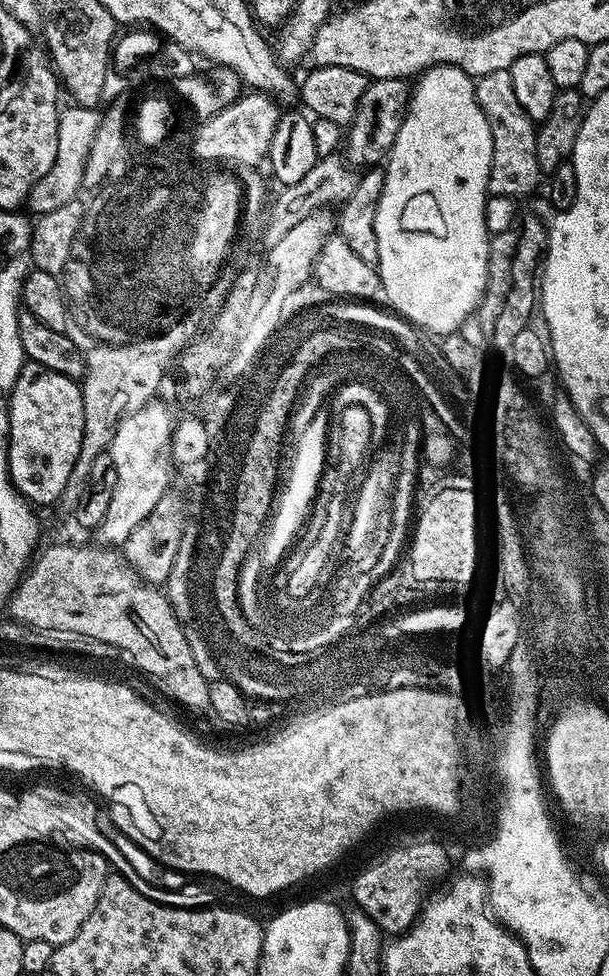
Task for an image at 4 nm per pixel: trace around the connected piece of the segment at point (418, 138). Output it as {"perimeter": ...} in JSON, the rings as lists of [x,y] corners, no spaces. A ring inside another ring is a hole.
{"perimeter":[[[434,64],[431,68],[425,68],[419,73],[416,82],[417,84],[414,84],[410,92],[408,111],[404,114],[402,126],[394,138],[394,146],[388,151],[386,163],[383,165],[382,198],[378,198],[378,210],[374,218],[374,234],[378,234],[378,275],[382,293],[384,292],[385,298],[388,299],[389,306],[387,307],[393,313],[399,314],[417,329],[425,333],[426,331],[433,332],[436,338],[443,338],[452,333],[459,333],[473,319],[475,310],[483,300],[485,290],[488,289],[488,245],[490,243],[490,233],[486,224],[490,176],[488,120],[486,114],[479,108],[473,81],[466,78],[464,73],[452,64]]]}

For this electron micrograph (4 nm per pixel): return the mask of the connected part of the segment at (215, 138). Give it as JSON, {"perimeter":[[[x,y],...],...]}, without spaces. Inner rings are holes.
{"perimeter":[[[255,90],[245,91],[245,96],[237,98],[233,104],[225,103],[220,112],[209,115],[208,121],[197,130],[196,135],[191,137],[194,144],[194,154],[196,158],[202,159],[204,156],[220,156],[225,157],[233,166],[237,164],[245,164],[251,168],[263,165],[270,148],[270,138],[274,136],[274,130],[278,126],[282,115],[281,105],[275,96]]]}

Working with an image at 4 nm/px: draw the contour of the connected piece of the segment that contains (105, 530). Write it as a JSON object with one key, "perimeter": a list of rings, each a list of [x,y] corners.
{"perimeter":[[[149,402],[137,412],[132,412],[118,426],[112,439],[110,449],[114,458],[114,494],[110,494],[110,506],[106,506],[106,514],[102,522],[94,530],[94,536],[105,546],[122,546],[130,538],[134,528],[158,505],[158,500],[169,491],[168,475],[174,472],[174,461],[170,455],[172,451],[172,433],[174,416],[168,413],[169,405],[164,402]]]}

